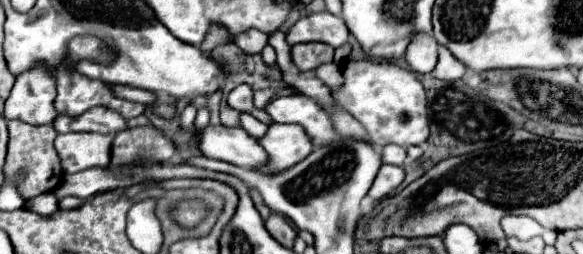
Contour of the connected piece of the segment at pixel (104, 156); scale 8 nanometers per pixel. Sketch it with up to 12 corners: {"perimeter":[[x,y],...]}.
{"perimeter":[[58,134],[66,174],[110,164],[112,134]]}

